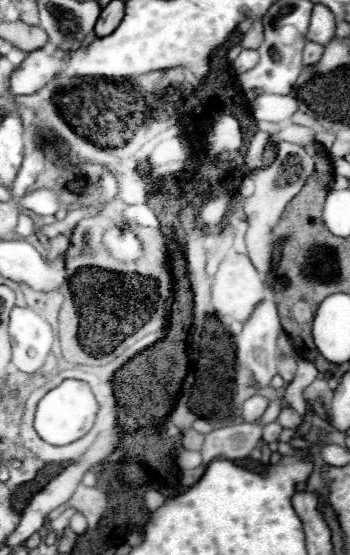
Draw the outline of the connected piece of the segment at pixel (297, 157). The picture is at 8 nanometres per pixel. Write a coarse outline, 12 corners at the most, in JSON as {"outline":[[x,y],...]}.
{"outline":[[278,144],[244,202],[250,260],[268,272],[286,204],[314,172],[296,144]]}

